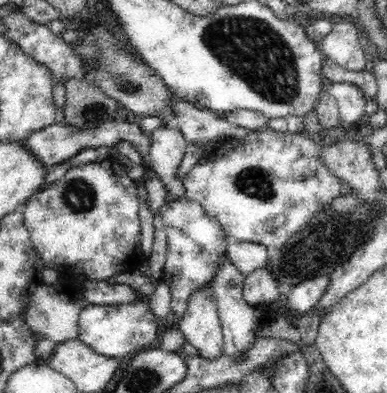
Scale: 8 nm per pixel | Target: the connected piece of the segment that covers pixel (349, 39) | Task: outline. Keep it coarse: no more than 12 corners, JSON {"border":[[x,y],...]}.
{"border":[[353,19],[319,40],[325,58],[350,71],[367,67]]}

